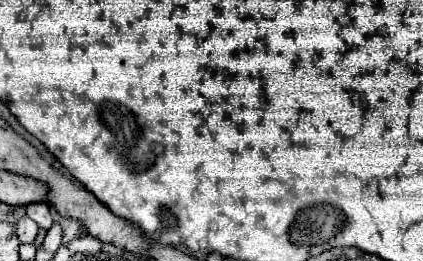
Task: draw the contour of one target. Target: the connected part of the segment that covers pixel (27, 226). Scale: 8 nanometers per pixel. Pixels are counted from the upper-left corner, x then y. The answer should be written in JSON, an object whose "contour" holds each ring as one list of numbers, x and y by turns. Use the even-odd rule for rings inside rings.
{"contour":[[22,217,16,223,16,237,20,239,20,243,32,243,36,233,38,233,38,225,30,217]]}

